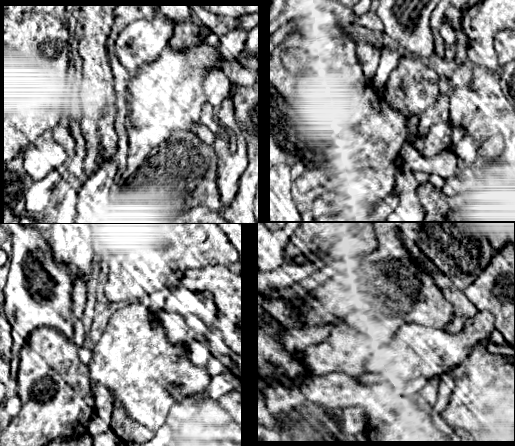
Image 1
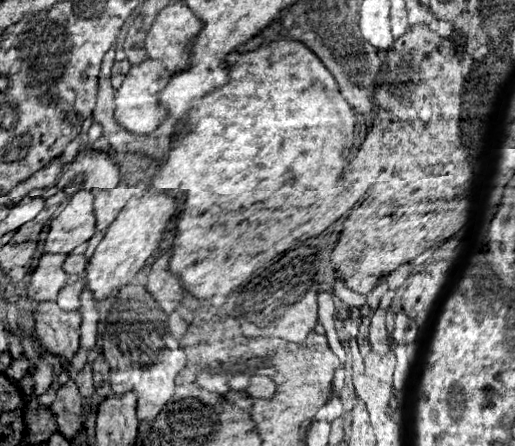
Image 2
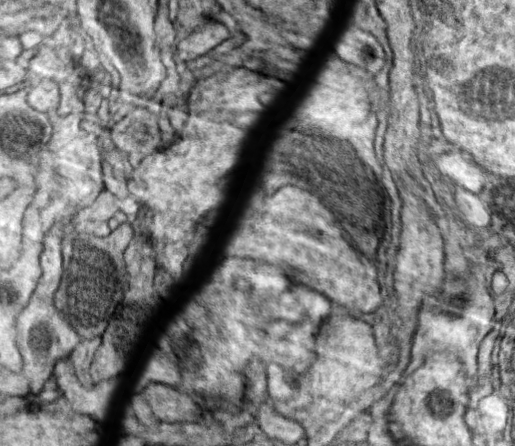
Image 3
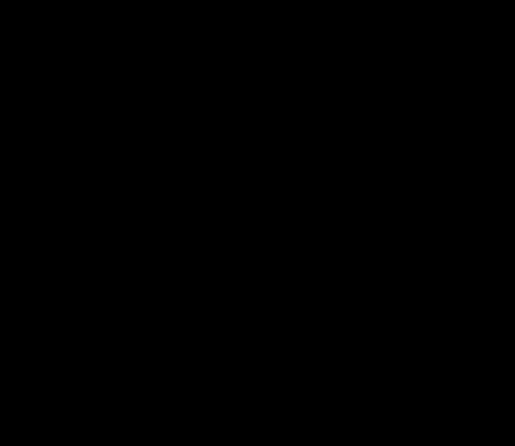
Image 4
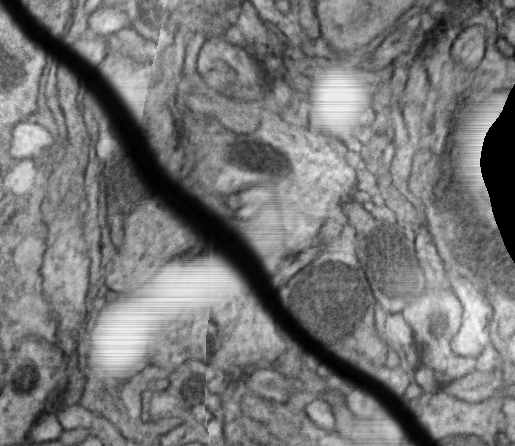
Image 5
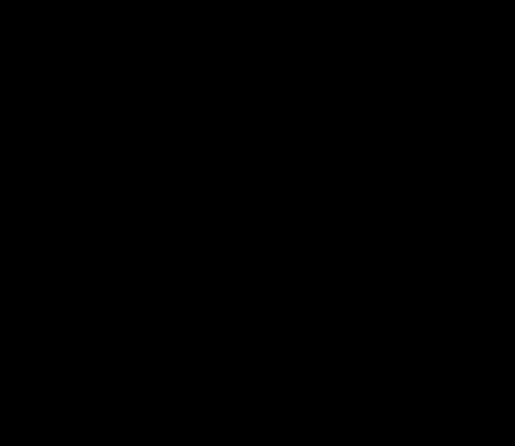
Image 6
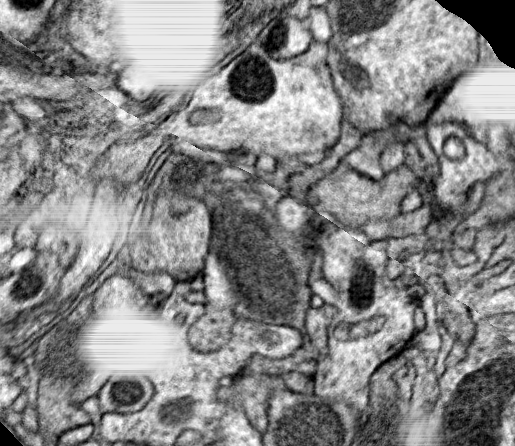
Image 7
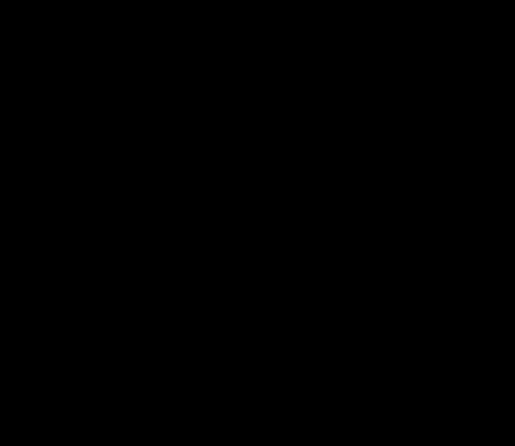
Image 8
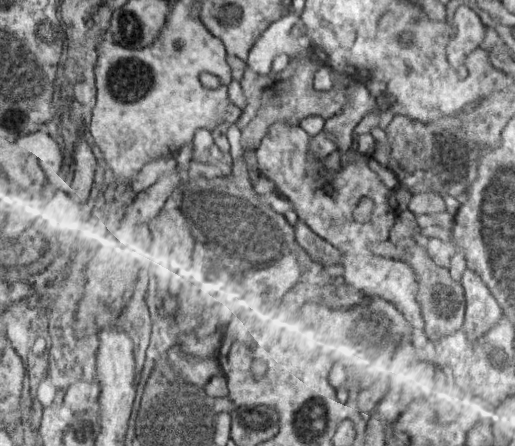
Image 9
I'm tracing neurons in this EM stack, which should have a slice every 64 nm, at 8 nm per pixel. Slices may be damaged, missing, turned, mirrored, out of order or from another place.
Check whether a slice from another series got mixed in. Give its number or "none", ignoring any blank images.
2

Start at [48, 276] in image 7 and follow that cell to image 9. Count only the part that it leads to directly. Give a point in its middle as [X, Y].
[79, 440]

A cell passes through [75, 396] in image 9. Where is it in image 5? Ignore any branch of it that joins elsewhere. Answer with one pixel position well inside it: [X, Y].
[30, 316]

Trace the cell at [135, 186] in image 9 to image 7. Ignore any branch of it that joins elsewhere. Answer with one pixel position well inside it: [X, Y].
[227, 174]

